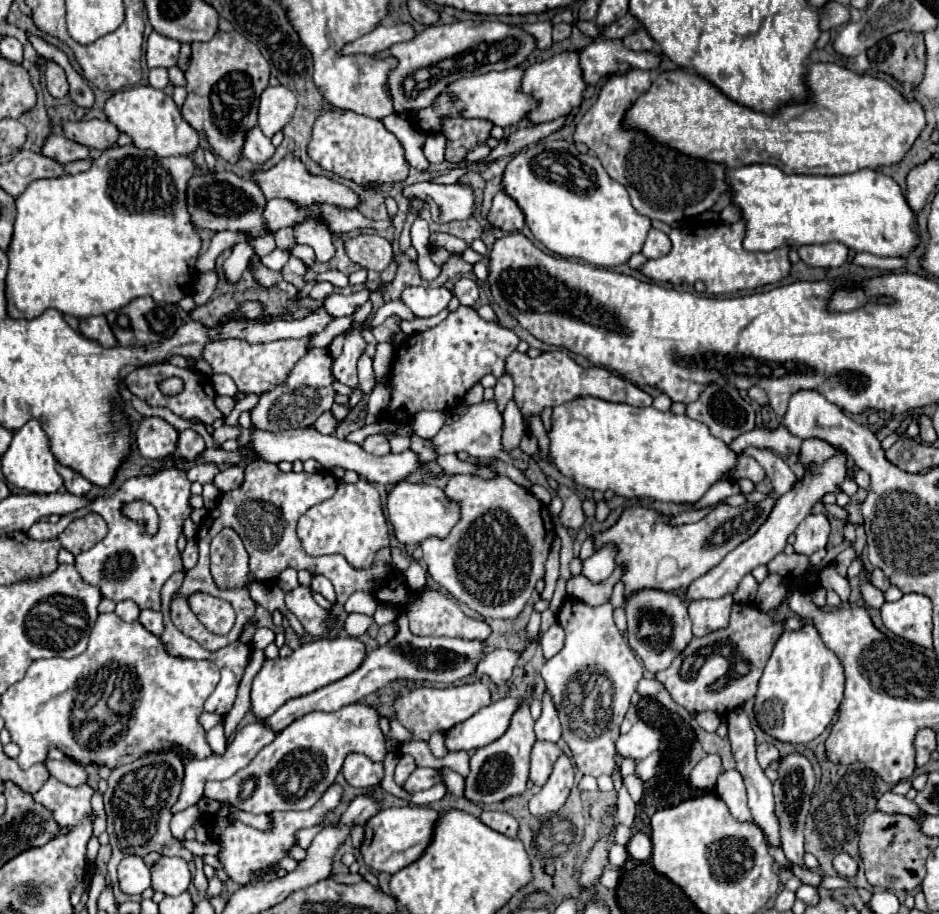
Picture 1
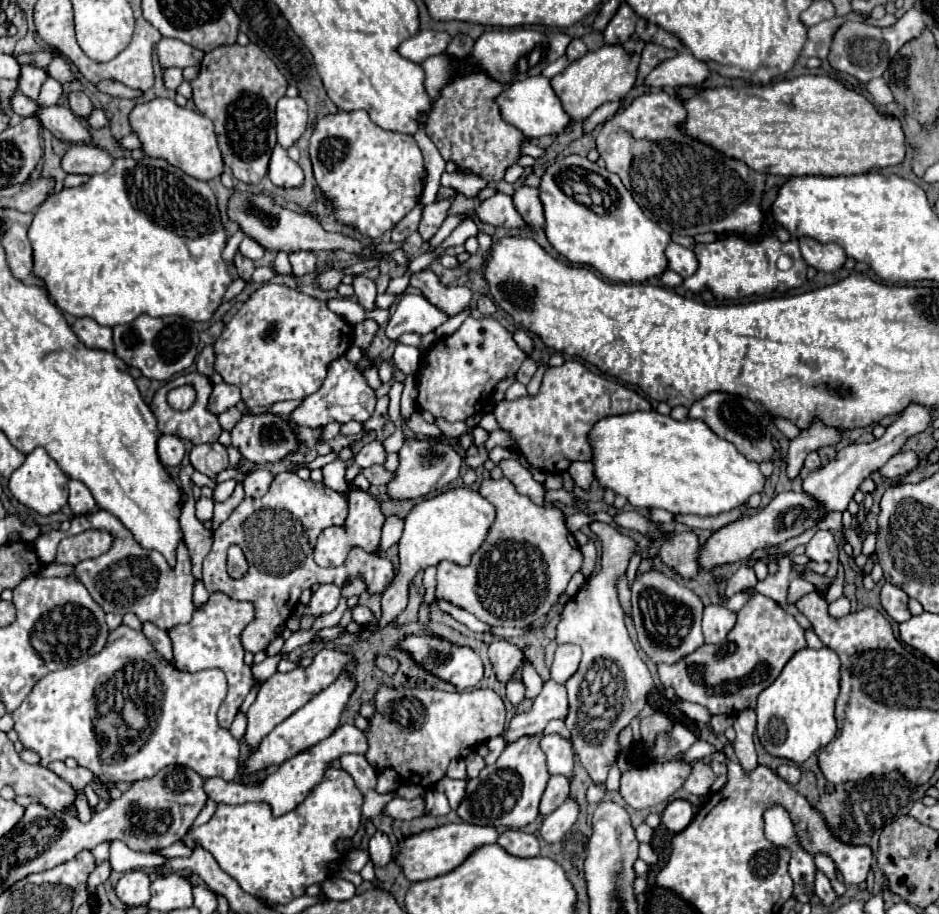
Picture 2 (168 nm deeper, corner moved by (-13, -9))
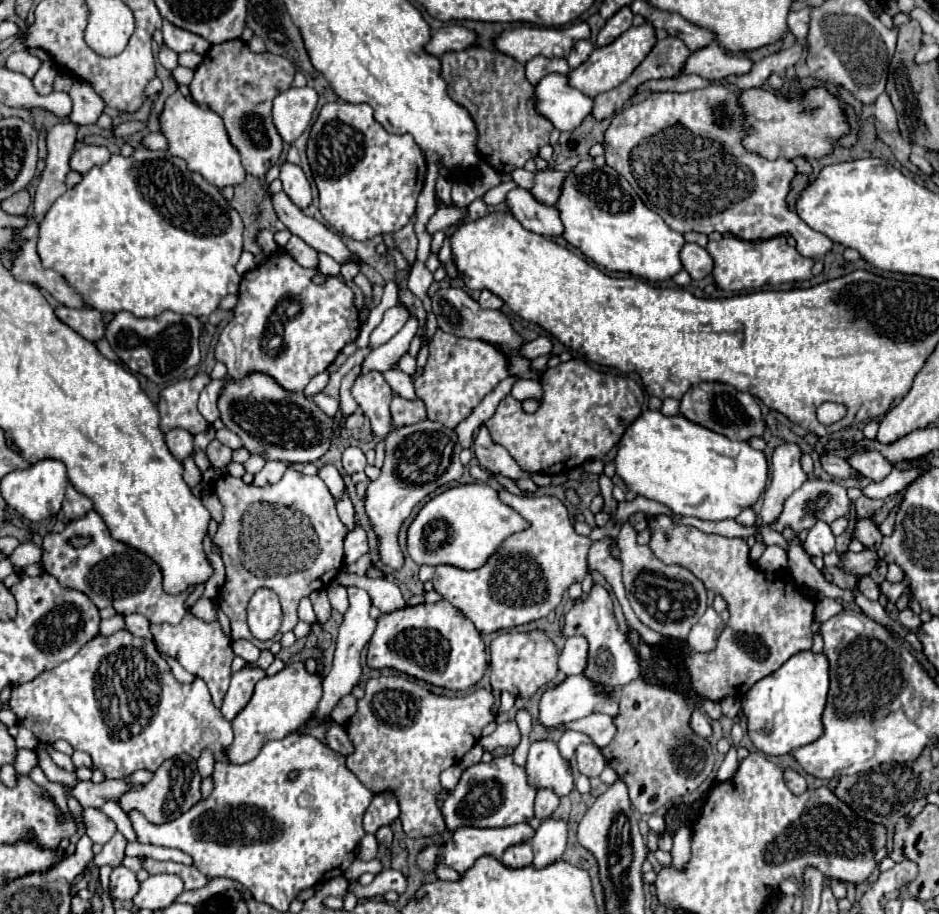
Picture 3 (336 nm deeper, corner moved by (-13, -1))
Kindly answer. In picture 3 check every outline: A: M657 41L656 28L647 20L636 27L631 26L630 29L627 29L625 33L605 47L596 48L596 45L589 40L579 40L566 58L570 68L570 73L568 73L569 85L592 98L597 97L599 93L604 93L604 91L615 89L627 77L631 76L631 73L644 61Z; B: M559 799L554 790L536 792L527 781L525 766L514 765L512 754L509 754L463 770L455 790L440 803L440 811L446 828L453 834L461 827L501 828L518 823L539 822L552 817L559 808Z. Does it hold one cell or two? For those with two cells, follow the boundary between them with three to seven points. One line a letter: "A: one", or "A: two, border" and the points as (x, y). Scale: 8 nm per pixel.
A: two, border (596, 48), (585, 60), (570, 71)
B: two, border (536, 792), (533, 801), (533, 817), (535, 820)

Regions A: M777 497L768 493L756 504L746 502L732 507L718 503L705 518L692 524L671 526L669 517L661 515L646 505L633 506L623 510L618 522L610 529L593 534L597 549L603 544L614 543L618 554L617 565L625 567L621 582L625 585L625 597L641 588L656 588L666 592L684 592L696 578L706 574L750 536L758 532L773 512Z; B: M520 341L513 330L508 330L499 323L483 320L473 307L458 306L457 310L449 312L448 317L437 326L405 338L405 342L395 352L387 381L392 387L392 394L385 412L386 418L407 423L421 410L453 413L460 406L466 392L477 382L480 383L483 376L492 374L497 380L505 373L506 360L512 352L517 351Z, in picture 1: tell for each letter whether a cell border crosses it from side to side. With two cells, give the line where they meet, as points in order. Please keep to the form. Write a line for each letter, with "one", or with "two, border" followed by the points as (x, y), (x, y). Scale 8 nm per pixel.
A: one
B: one

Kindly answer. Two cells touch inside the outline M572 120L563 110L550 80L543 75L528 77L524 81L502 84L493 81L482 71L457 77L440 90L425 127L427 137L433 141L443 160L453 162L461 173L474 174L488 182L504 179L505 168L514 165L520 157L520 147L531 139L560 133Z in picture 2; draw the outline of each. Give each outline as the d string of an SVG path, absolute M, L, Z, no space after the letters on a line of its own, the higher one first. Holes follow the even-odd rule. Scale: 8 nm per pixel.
M474 71L474 73L457 77L451 81L451 84L444 86L430 108L430 115L425 127L427 137L433 141L443 160L453 162L461 173L474 174L488 182L499 182L504 179L505 168L518 161L521 155L520 147L527 141L526 137L519 129L503 121L499 107L494 101L495 97L507 89L507 86L508 84L493 81L482 71Z
M543 75L528 77L524 81L514 81L514 83L508 84L507 89L495 97L494 101L499 107L503 121L519 129L527 141L546 135L555 136L572 121L563 110L561 101L551 87L550 80Z

